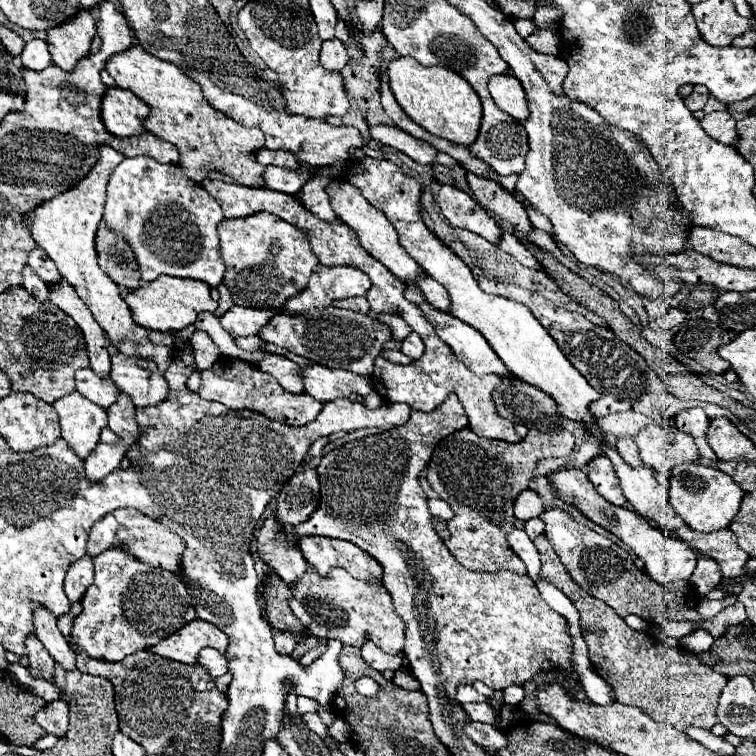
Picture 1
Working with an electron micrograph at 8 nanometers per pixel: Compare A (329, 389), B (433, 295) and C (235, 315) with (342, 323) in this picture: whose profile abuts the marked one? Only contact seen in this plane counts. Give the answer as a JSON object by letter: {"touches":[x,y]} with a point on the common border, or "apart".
{"A":{"touches":[342,368]},"B":"apart","C":{"touches":[266,322]}}

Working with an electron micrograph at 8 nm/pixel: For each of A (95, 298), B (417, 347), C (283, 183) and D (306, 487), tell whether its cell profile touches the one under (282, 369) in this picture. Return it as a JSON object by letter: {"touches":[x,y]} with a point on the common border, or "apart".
{"A":"apart","B":"apart","C":"apart","D":"apart"}

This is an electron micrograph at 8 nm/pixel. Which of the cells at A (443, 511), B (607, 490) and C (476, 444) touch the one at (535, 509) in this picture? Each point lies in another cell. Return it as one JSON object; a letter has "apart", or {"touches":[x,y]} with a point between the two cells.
{"A":"apart","B":"apart","C":{"touches":[515,501]}}

